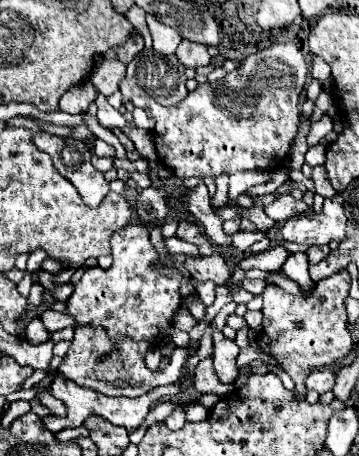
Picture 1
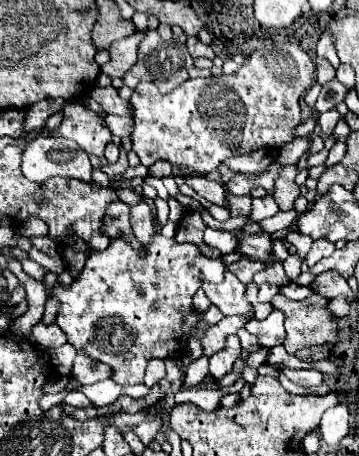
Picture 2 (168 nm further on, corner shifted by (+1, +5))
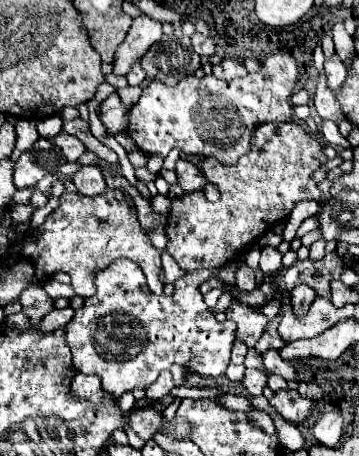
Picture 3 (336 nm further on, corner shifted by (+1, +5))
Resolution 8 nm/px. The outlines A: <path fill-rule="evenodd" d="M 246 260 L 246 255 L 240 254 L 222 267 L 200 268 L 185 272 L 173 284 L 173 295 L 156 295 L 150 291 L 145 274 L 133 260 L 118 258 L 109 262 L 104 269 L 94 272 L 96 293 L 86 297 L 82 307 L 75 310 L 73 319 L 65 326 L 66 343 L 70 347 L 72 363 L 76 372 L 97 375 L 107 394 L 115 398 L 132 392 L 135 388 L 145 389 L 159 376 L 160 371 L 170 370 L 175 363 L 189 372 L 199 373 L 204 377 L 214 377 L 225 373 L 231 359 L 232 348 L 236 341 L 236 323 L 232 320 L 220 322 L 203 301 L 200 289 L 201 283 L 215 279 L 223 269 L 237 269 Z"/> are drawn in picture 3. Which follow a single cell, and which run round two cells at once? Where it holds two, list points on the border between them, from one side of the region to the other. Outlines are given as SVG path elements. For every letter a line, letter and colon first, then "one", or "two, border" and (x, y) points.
A: one

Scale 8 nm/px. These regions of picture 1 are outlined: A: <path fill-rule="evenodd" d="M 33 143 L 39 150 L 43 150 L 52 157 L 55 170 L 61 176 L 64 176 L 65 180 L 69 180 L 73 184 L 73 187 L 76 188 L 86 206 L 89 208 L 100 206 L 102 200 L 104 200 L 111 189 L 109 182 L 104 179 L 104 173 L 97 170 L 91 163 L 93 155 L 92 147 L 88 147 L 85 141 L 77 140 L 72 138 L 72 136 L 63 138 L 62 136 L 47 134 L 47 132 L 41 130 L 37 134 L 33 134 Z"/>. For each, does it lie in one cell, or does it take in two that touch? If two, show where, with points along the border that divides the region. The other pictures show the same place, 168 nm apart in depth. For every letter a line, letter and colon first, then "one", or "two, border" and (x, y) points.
A: one

